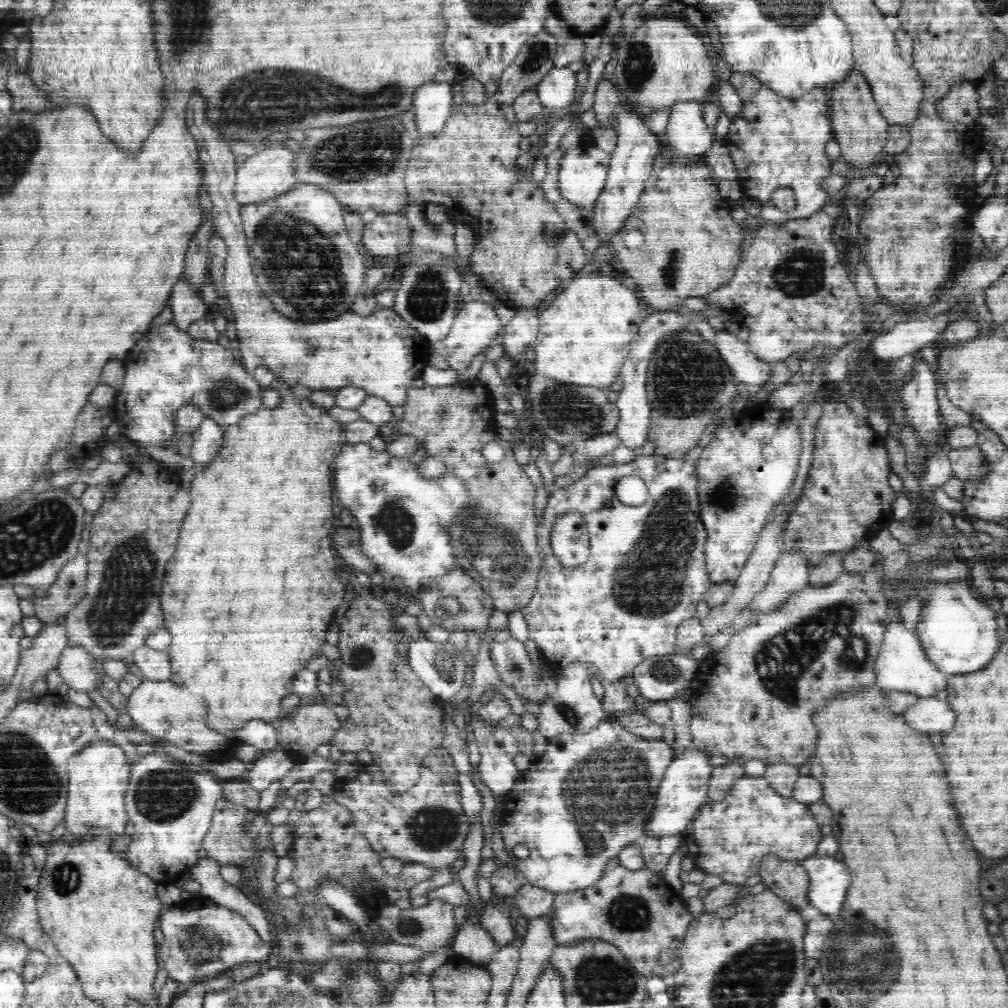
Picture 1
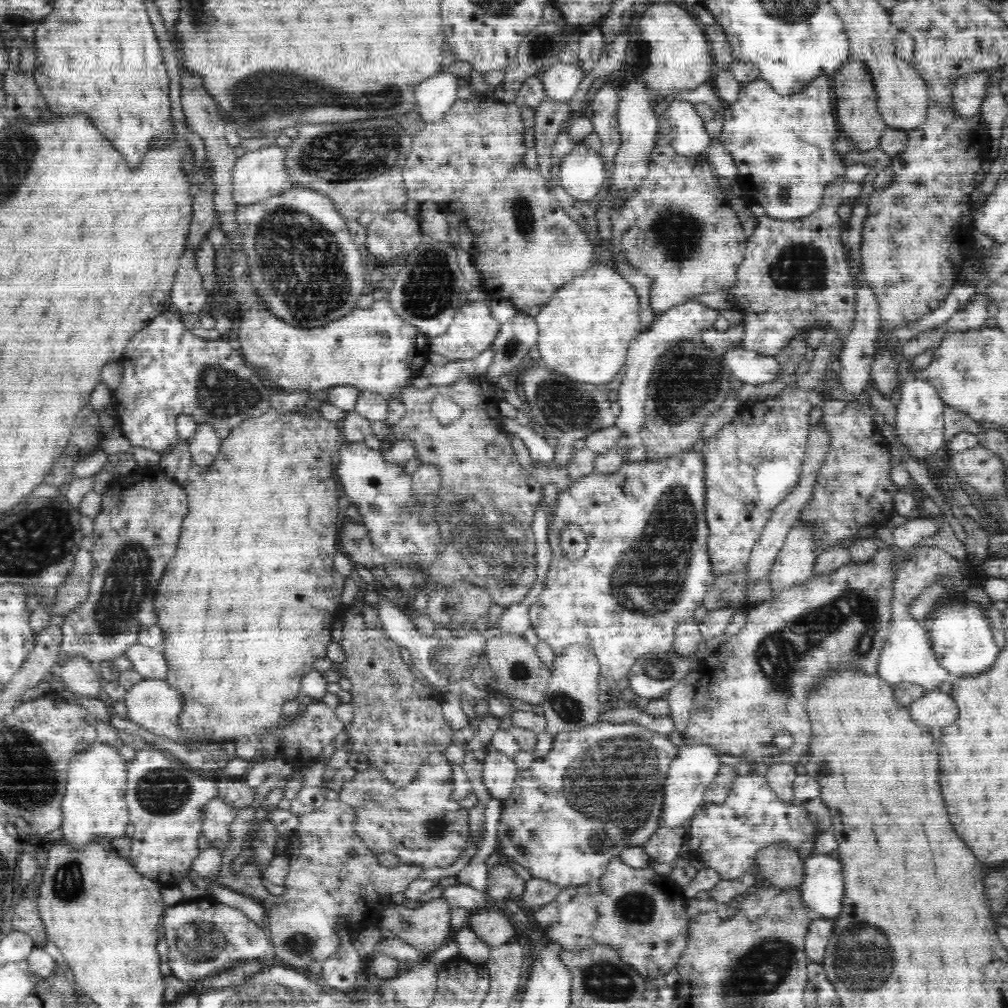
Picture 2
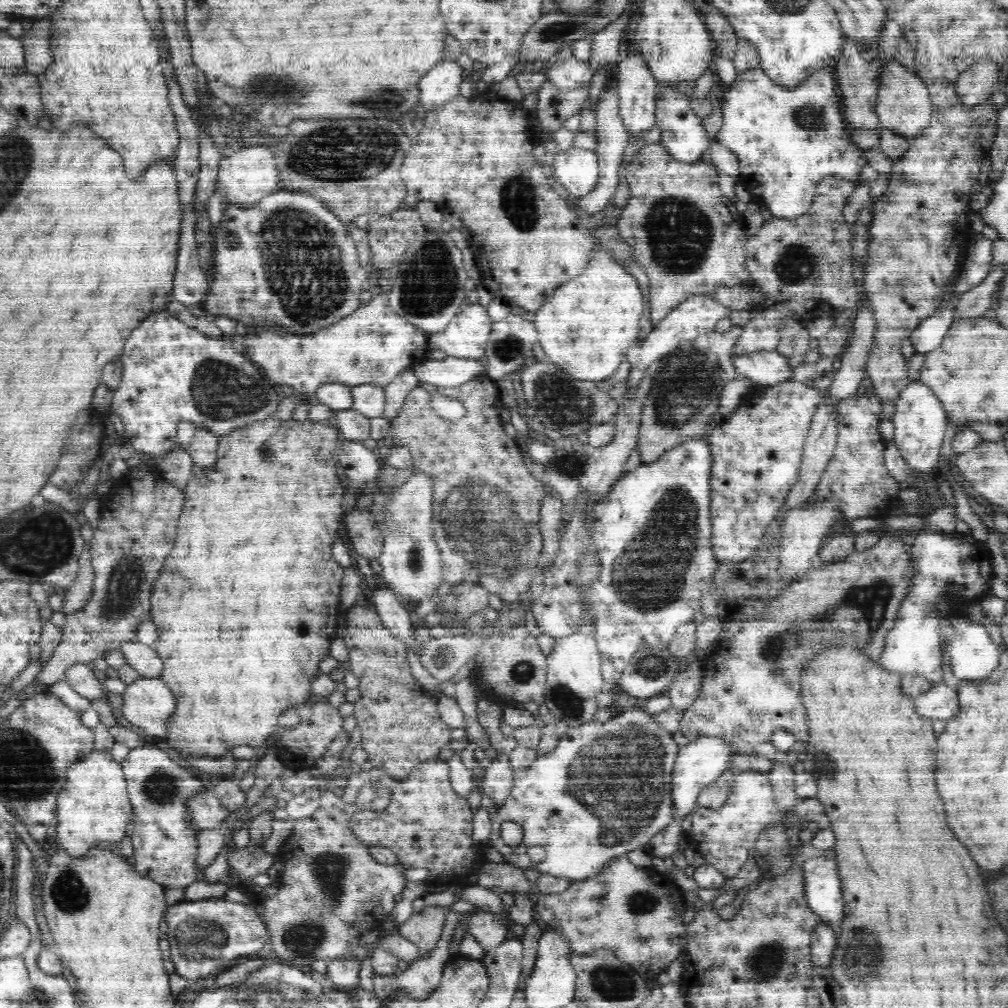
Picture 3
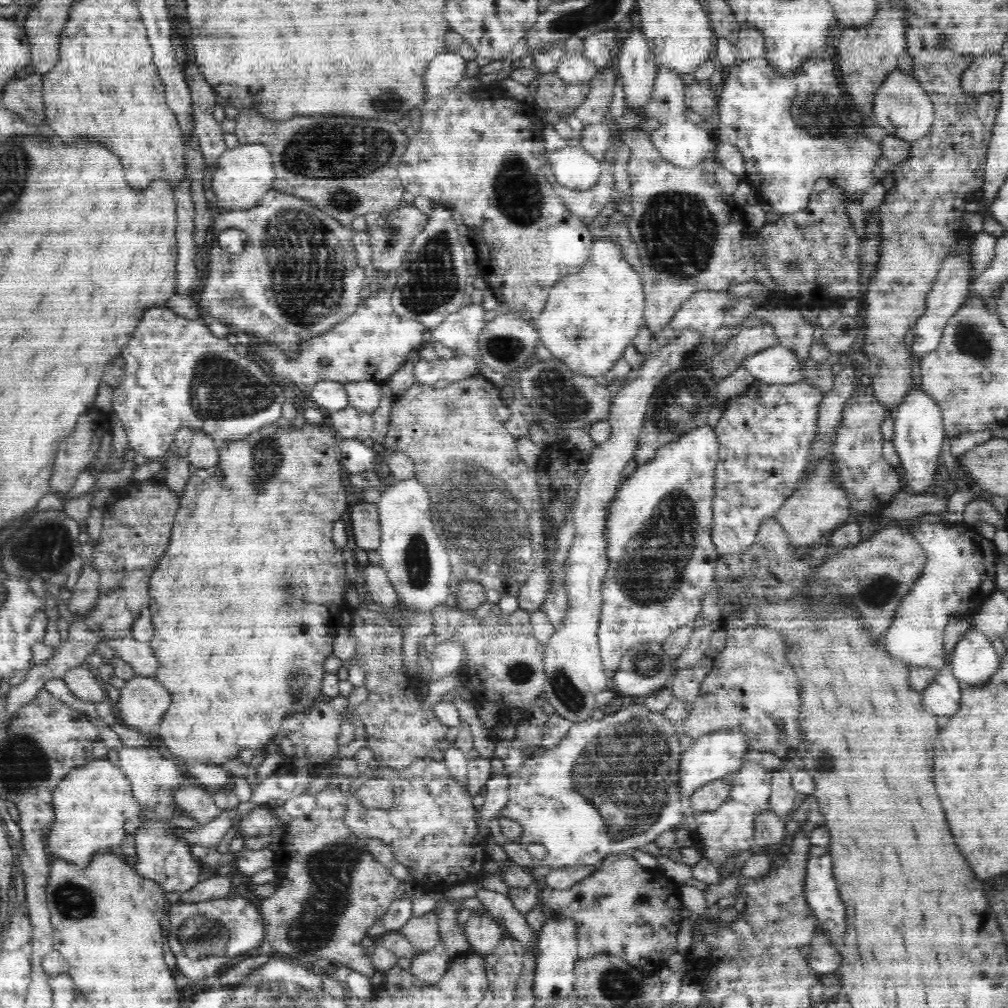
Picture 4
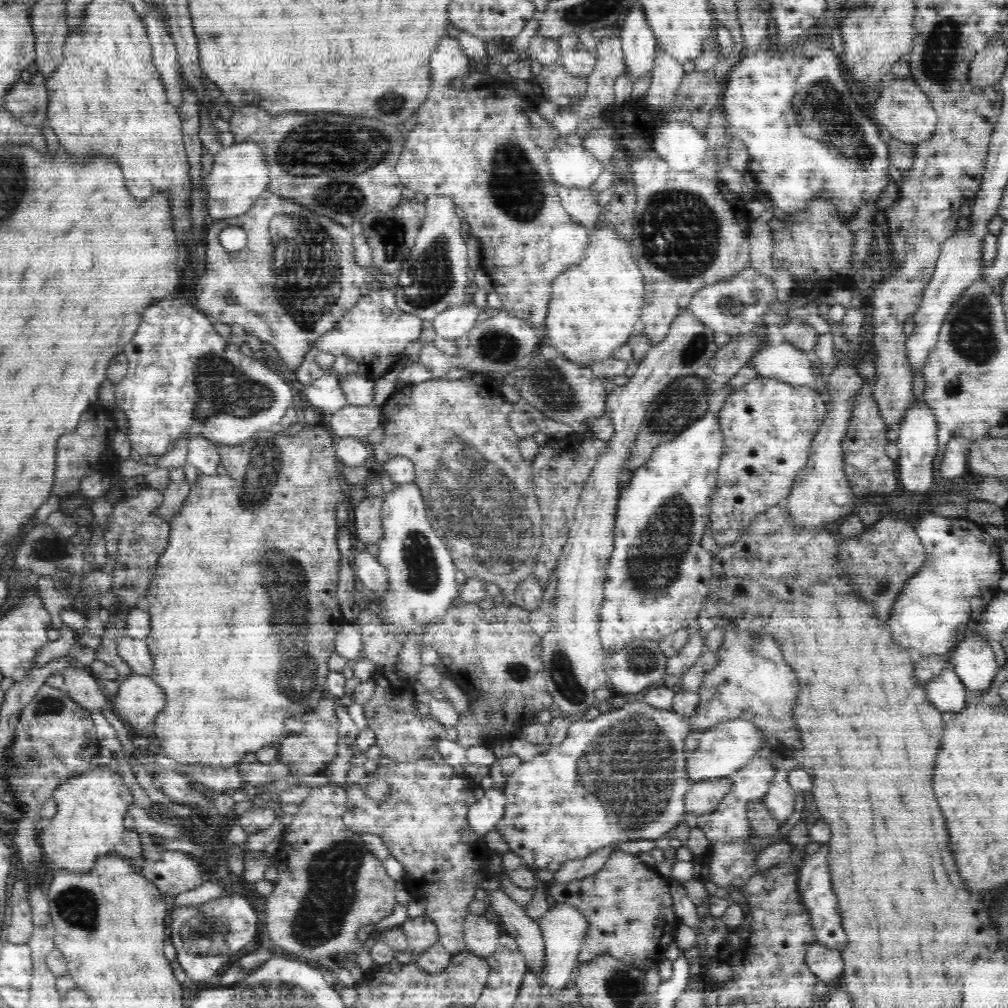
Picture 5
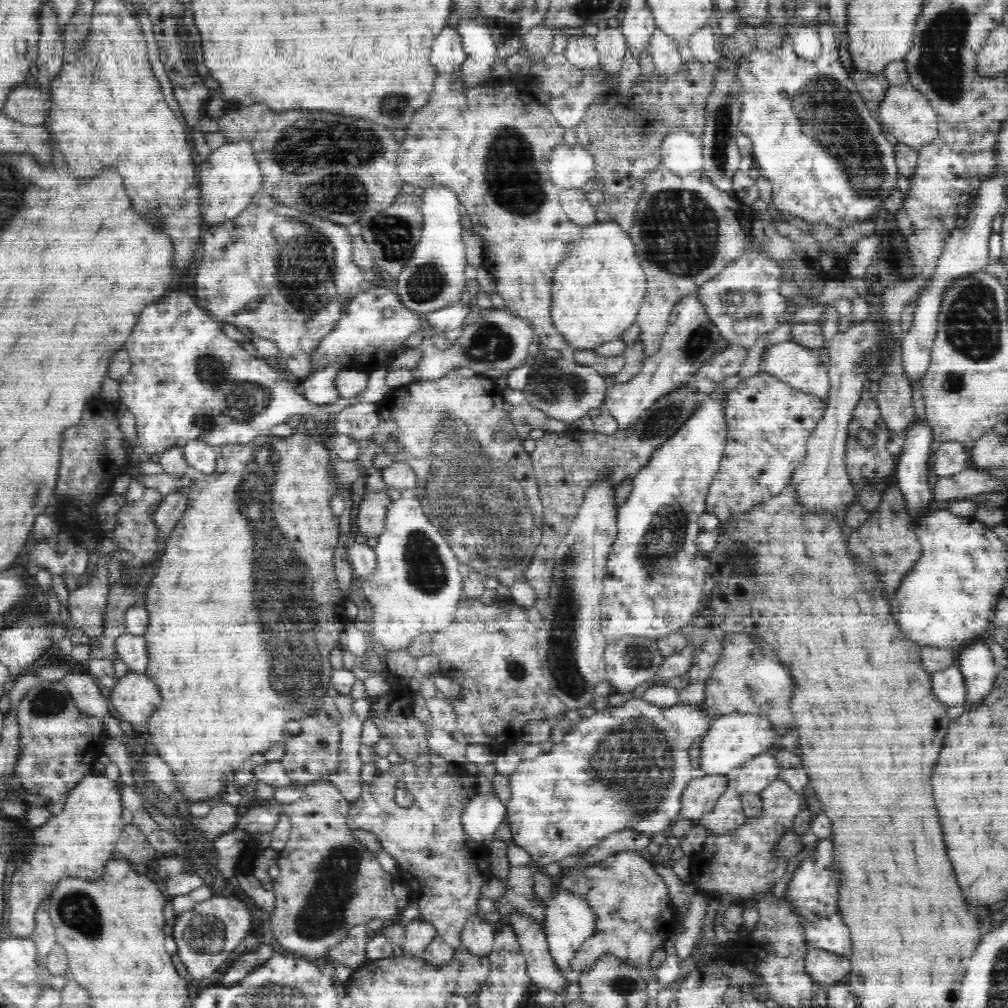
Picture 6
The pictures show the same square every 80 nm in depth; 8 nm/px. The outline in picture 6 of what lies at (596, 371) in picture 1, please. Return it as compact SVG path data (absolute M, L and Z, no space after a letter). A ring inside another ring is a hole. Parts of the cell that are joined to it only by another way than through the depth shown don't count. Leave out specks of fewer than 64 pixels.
M613 219L606 222L594 222L590 226L580 227L579 238L567 247L566 258L556 266L551 284L551 319L567 346L573 350L592 350L620 339L620 336L634 322L642 301L647 294L647 278L642 263L637 257L637 247L627 233Z

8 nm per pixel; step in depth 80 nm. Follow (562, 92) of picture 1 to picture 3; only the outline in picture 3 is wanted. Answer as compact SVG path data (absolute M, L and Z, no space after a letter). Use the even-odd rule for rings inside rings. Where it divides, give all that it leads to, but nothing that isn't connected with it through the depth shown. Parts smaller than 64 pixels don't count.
M573 56L569 60L556 62L554 66L544 71L547 80L553 82L560 92L568 92L588 84L594 75L593 69L589 62L582 62Z

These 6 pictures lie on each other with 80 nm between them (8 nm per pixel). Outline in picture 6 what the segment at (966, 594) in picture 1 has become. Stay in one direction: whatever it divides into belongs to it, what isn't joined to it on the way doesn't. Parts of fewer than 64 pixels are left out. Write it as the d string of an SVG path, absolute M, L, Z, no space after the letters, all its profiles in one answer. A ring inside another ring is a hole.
M986 640L973 643L960 652L957 660L958 668L966 683L965 708L972 708L974 704L981 704L984 701L993 689L999 673Z

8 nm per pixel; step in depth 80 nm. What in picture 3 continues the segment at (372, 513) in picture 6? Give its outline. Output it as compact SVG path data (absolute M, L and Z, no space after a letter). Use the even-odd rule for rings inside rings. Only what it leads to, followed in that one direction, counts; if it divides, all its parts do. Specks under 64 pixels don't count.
M356 508L346 514L344 522L352 550L368 561L382 554L383 533L375 522L372 513L360 512Z

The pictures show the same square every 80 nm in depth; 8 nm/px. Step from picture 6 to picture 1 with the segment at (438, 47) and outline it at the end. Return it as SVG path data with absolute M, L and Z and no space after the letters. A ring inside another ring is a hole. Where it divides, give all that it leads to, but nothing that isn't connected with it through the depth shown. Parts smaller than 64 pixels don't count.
M446 82L422 84L416 89L413 109L416 134L437 133L450 116L456 85Z

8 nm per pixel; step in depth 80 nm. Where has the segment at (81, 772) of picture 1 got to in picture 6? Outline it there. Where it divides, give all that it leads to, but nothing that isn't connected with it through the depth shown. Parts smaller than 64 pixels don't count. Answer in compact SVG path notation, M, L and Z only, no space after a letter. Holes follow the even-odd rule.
M92 771L86 775L72 792L66 797L65 805L58 816L52 816L44 828L36 828L34 832L34 854L32 854L32 864L30 866L30 854L26 858L26 864L12 876L10 884L10 896L8 896L8 906L10 906L10 918L8 930L5 934L14 938L26 938L35 929L35 918L37 910L41 908L42 900L48 898L52 890L56 890L56 882L64 876L74 876L74 878L86 878L87 881L103 876L106 864L114 860L114 850L121 837L122 829L125 827L122 820L122 789L118 782L120 779L109 780L104 774L96 774Z

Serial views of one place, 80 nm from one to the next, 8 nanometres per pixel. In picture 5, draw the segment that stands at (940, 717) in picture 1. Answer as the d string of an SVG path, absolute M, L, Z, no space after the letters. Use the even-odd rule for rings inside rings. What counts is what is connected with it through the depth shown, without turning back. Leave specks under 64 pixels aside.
M947 666L926 685L926 693L934 706L942 706L942 712L960 712L967 702L968 690L962 684L952 666Z

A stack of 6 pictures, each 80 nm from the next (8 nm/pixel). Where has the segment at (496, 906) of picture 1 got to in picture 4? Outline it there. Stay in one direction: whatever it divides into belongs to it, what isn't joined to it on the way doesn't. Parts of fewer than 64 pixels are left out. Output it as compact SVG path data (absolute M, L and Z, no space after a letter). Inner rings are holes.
M488 916L470 917L465 923L463 932L469 946L481 956L490 954L502 938L500 926Z

